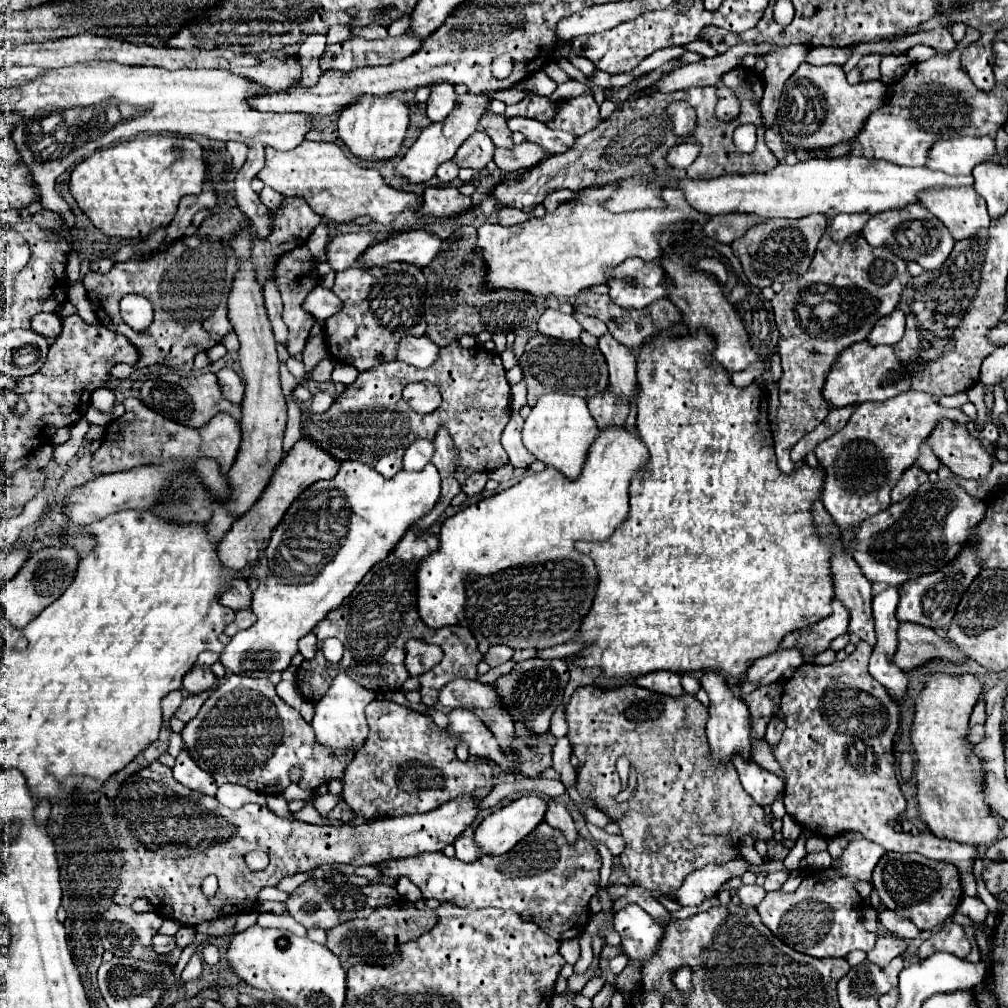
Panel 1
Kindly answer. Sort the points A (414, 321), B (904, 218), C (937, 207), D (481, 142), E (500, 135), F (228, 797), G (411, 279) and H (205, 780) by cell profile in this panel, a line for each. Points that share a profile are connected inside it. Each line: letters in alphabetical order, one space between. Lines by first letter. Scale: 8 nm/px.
A G
B
C
D
E
F
H

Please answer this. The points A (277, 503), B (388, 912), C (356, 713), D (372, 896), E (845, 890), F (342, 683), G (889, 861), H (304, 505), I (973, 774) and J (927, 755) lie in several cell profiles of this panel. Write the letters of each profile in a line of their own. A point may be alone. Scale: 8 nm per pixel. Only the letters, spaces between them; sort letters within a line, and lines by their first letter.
A
B
C F
D
E
G
H
I J

